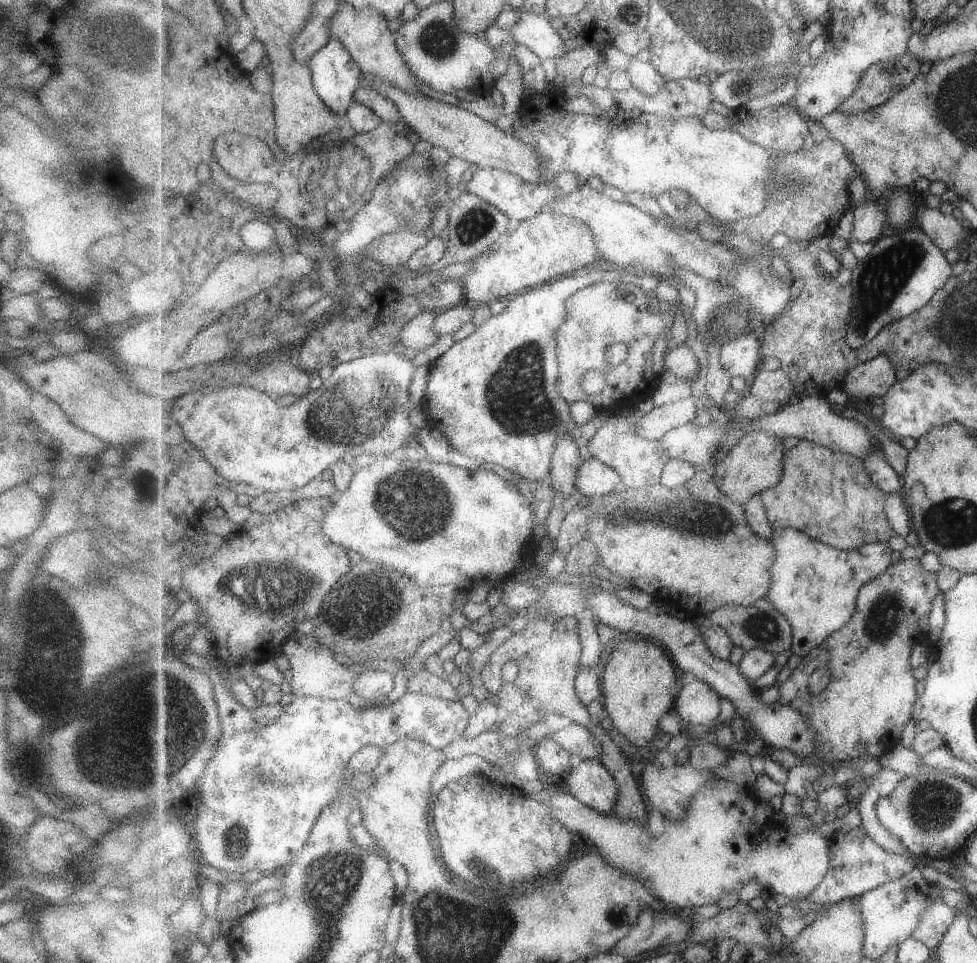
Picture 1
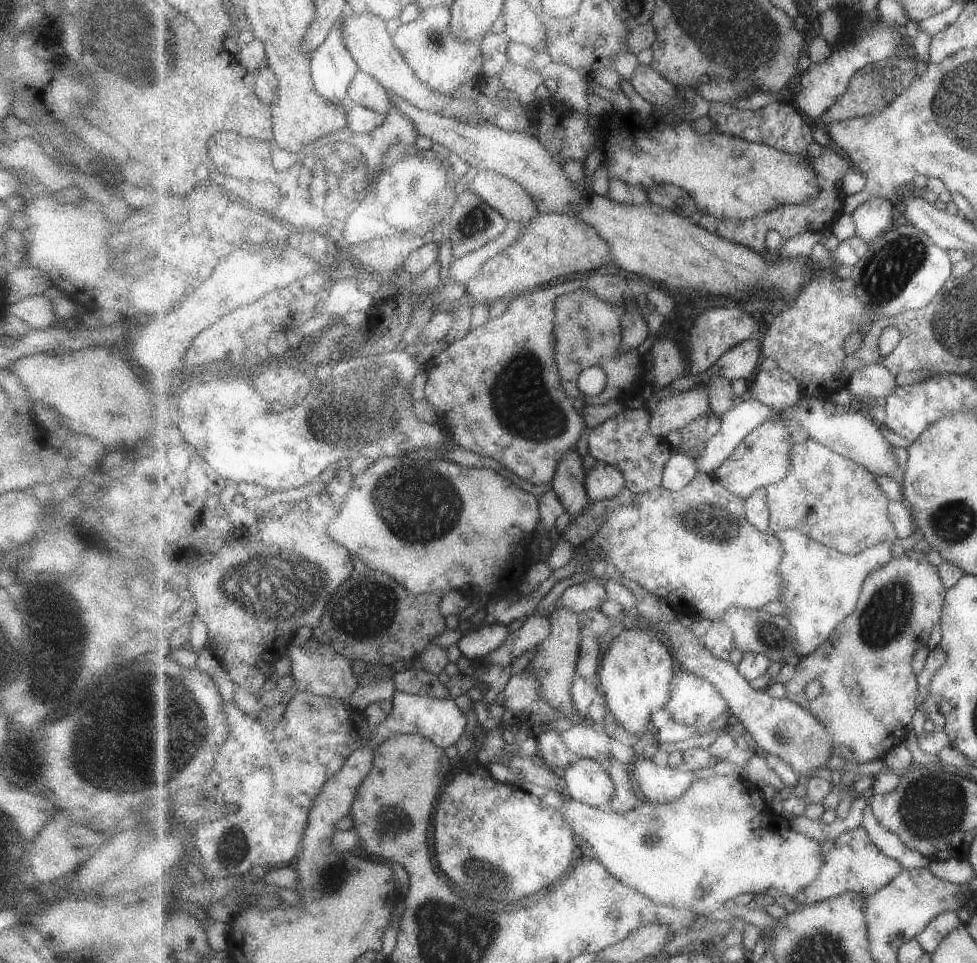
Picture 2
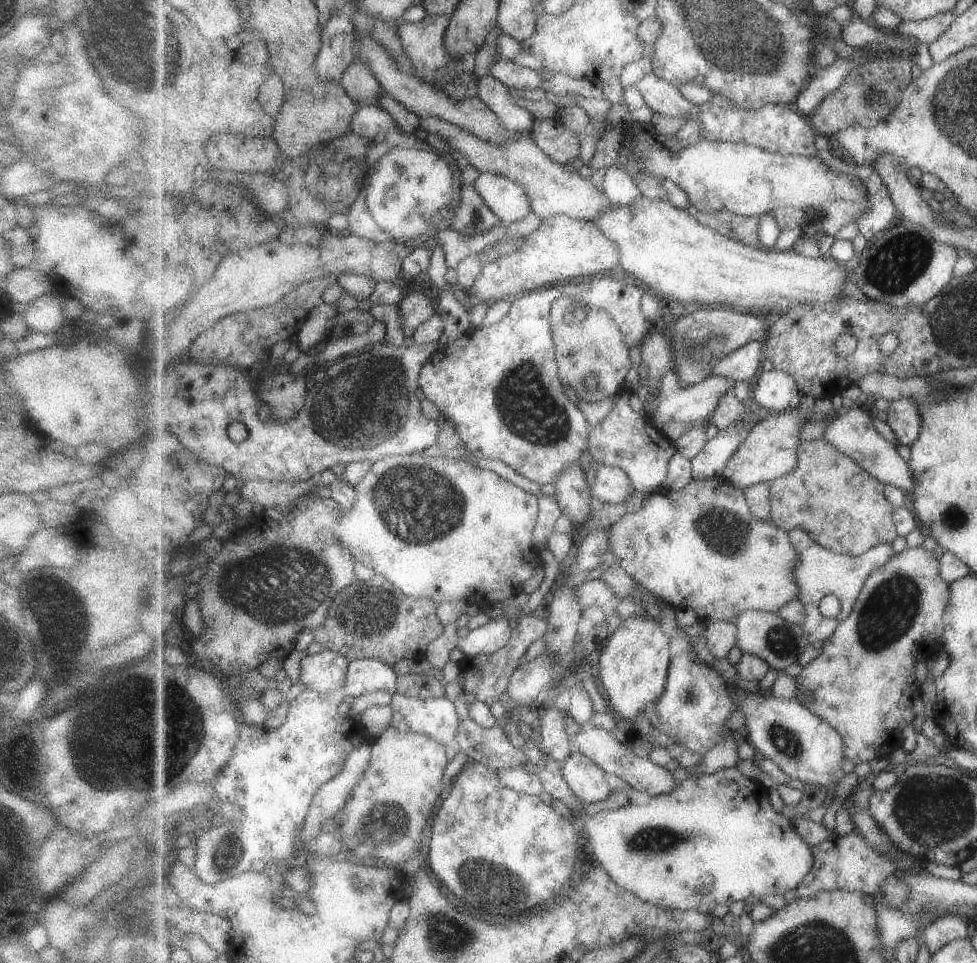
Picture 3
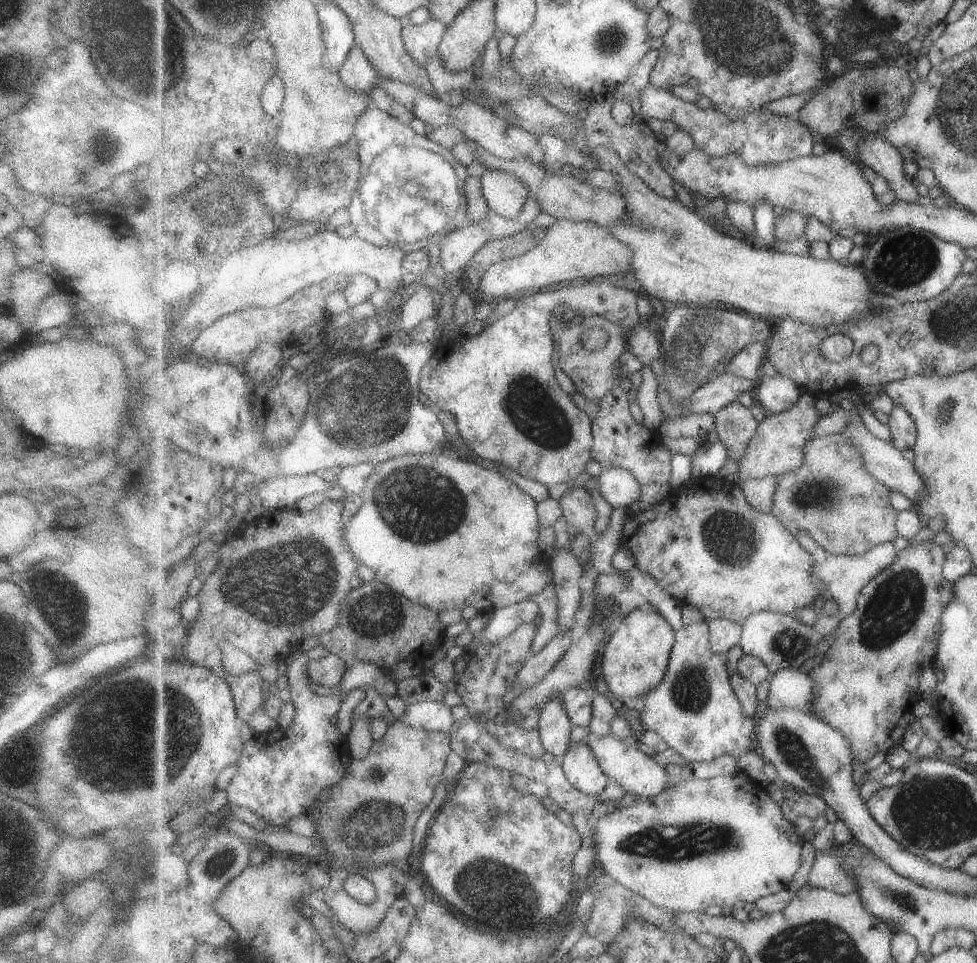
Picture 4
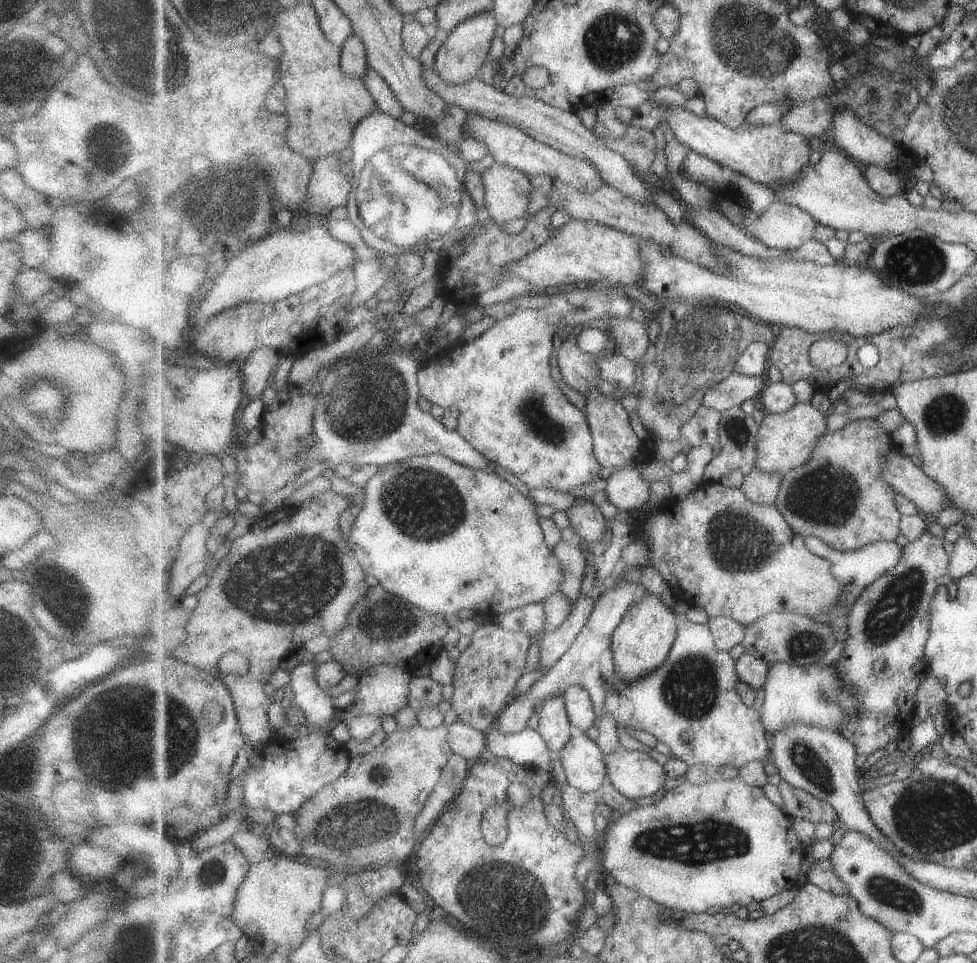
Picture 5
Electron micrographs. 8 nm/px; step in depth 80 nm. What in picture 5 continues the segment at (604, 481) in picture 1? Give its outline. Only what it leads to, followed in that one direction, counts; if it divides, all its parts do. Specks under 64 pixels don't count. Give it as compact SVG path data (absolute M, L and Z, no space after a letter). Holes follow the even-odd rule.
M637 468L615 470L605 480L607 498L618 510L640 510L651 498L651 484Z

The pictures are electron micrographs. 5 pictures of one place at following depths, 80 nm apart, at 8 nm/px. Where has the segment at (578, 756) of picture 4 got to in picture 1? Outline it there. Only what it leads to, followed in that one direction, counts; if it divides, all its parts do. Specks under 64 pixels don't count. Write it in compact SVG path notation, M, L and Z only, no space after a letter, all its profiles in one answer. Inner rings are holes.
M597 759L577 761L562 785L581 803L601 815L612 815L620 799L619 784Z

